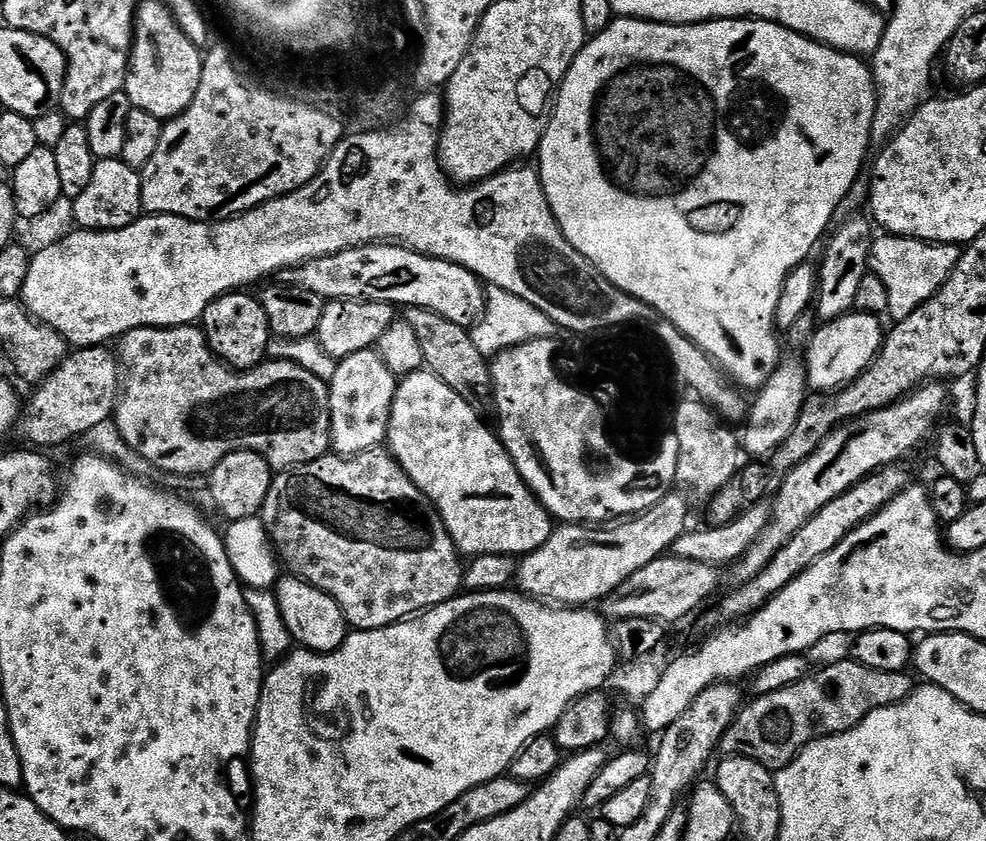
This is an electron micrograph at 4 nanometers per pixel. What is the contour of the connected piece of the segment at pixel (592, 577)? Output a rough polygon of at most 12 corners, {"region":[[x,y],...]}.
{"region":[[673,490],[601,530],[557,527],[519,561],[519,591],[592,606],[689,531]]}

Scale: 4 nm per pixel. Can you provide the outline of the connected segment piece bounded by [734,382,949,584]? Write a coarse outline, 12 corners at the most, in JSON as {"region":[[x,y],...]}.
{"region":[[944,382],[837,426],[783,477],[734,565],[758,578],[818,510],[941,423]]}

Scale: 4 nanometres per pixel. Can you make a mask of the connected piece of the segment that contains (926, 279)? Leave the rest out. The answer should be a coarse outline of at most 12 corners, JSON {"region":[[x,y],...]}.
{"region":[[877,235],[868,266],[910,318],[956,269],[954,244]]}

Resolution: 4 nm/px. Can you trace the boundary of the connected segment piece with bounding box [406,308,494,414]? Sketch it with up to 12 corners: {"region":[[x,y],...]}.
{"region":[[425,308],[406,319],[424,368],[475,412],[494,404],[471,331]]}

